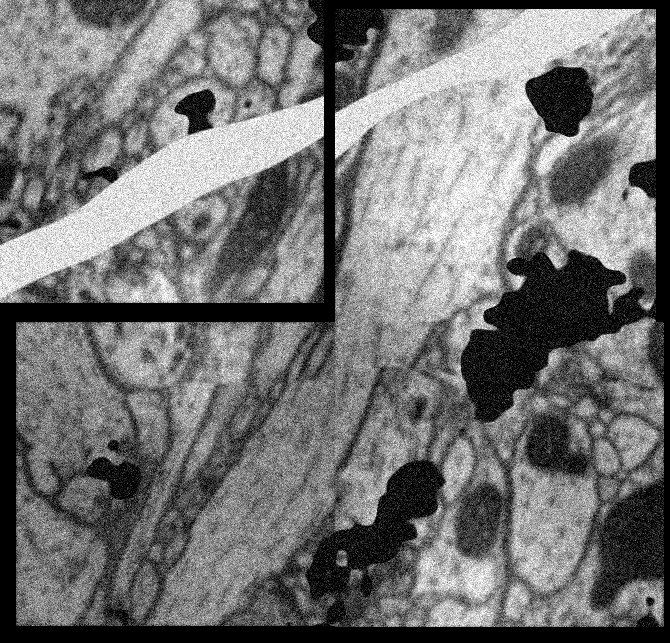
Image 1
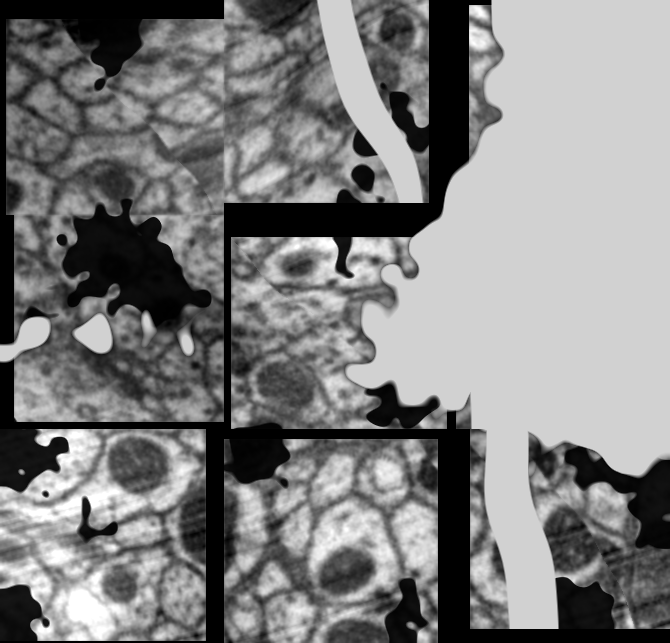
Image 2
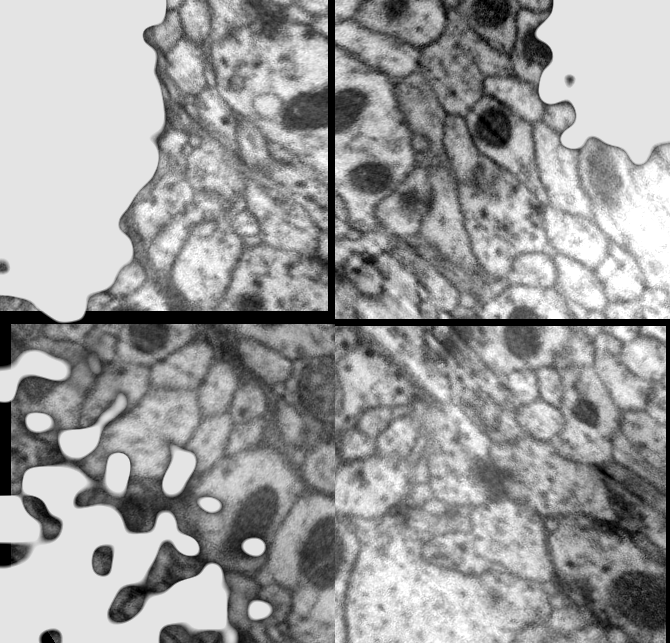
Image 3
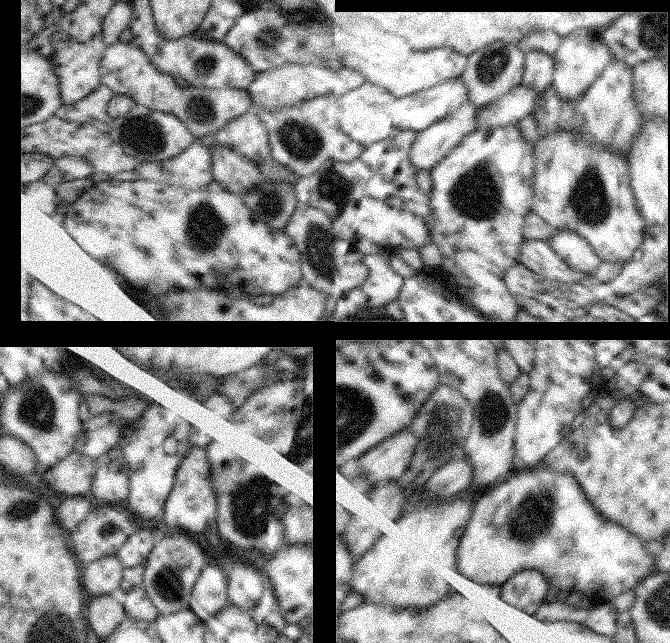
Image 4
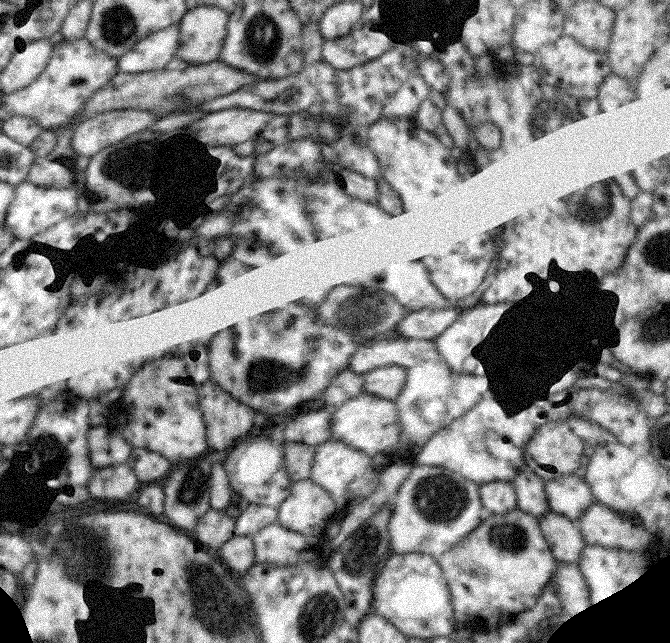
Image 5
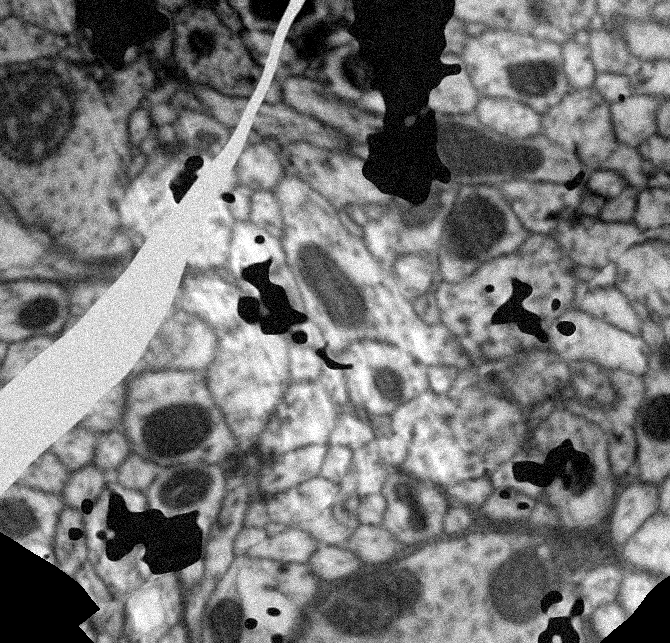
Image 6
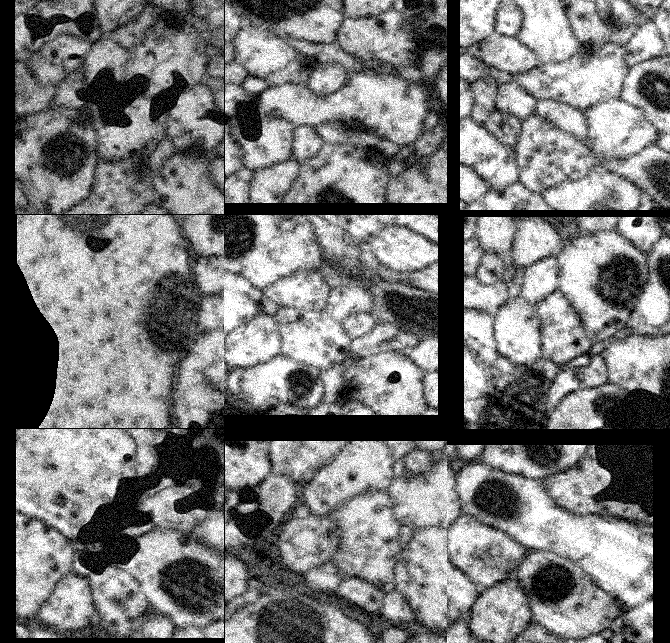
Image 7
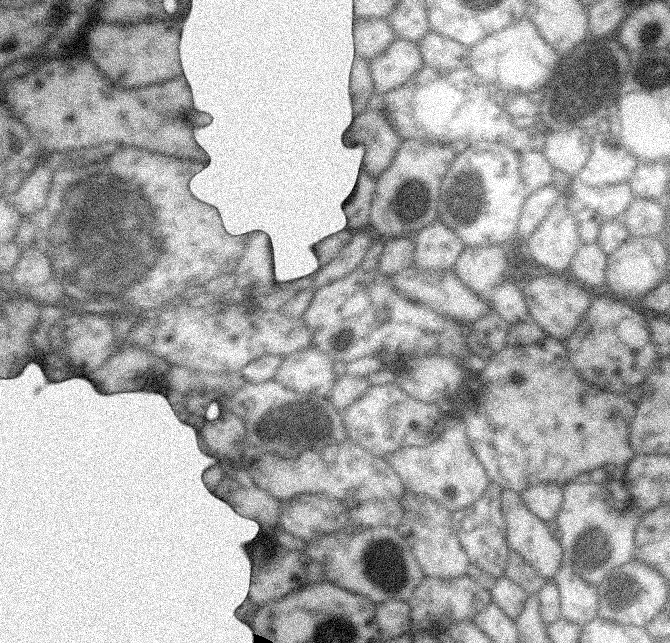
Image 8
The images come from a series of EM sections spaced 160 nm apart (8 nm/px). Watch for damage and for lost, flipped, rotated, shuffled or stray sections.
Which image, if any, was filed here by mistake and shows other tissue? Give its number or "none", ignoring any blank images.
1

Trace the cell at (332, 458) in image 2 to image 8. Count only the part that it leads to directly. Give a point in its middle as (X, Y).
(555, 241)

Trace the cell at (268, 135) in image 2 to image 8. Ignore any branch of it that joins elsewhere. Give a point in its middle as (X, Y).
(306, 517)

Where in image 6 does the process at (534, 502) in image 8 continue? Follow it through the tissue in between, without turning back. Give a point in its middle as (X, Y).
(611, 306)

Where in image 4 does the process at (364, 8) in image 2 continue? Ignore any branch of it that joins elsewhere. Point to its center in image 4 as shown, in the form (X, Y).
(366, 114)

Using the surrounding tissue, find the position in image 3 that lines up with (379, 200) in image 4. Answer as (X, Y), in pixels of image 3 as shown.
(472, 254)

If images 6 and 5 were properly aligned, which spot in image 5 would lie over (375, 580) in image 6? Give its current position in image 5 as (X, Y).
(205, 556)

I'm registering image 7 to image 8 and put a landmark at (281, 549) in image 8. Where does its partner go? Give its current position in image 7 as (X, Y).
(289, 310)

